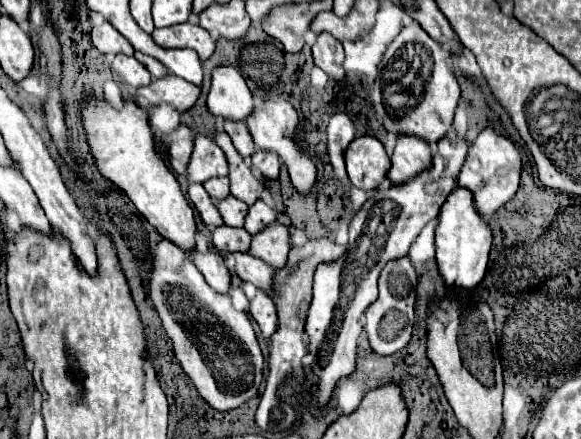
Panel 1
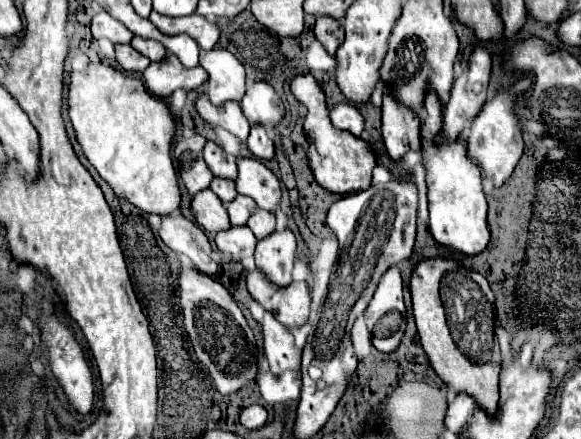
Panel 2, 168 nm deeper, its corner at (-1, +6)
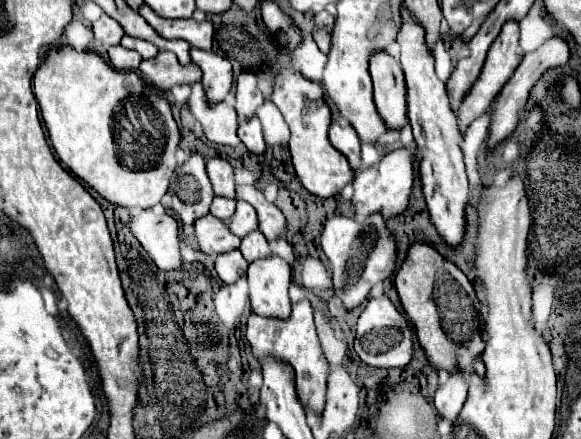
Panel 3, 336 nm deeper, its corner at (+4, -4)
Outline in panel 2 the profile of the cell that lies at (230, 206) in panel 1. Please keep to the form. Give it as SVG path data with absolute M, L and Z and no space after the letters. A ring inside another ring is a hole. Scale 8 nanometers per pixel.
M238 195L234 201L228 203L228 215L230 215L230 223L232 225L246 225L248 217L254 213L256 203L246 197L246 195Z

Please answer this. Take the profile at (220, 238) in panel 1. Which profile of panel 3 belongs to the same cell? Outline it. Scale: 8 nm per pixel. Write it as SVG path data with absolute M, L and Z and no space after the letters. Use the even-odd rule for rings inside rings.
M229 251L229 253L221 253L215 259L215 271L217 275L223 279L223 283L235 283L239 277L245 275L249 263L243 259L241 251Z

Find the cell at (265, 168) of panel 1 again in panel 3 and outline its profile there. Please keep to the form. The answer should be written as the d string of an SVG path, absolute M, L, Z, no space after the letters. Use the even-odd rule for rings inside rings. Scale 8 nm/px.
M255 115L239 125L239 139L245 143L249 153L255 153L255 155L265 153L265 139L263 139L261 123Z

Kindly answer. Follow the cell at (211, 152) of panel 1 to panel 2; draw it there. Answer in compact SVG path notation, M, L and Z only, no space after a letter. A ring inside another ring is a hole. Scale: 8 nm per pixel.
M208 141L204 145L204 161L208 169L214 173L214 177L226 177L226 179L236 179L236 157L226 153L220 145Z

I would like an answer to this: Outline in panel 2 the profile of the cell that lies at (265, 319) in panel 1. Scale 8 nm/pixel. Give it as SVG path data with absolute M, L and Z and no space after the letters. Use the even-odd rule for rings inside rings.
M264 313L262 333L264 355L274 375L286 369L300 369L300 351L294 347L294 335L272 313Z

